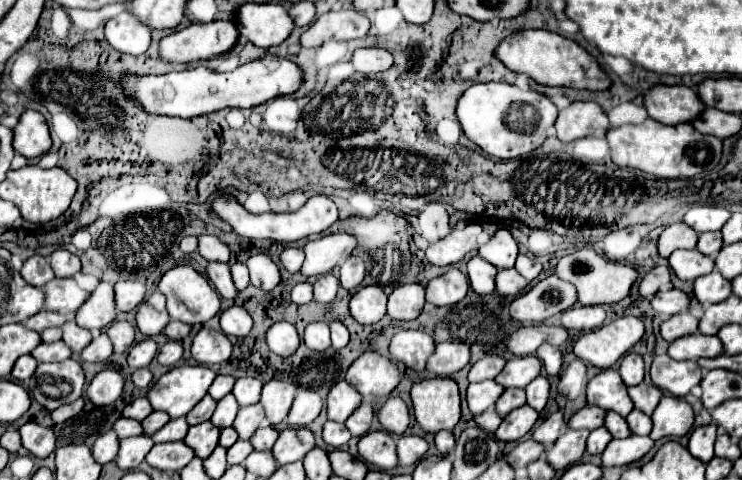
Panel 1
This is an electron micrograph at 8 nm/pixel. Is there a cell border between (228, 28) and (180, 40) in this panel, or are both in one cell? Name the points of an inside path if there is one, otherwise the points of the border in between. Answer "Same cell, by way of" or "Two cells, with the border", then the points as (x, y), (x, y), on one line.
Same cell, by way of (213, 28)

